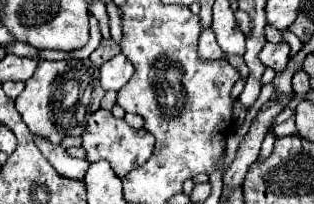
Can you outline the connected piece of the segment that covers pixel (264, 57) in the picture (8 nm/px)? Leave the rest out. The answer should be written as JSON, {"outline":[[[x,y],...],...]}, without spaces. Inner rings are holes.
{"outline":[[[285,40],[281,42],[267,42],[259,54],[261,62],[269,68],[273,68],[275,72],[283,72],[287,68],[287,62],[289,62],[289,44]]]}

